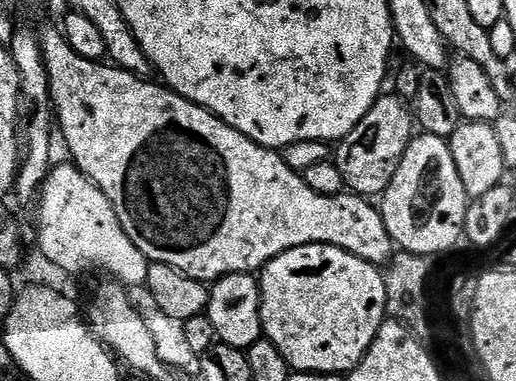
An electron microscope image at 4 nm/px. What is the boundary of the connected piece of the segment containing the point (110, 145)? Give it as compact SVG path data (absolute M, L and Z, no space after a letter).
M55 28L55 30L42 31L41 41L43 44L43 62L47 65L47 74L51 77L53 110L57 115L58 129L59 126L63 129L63 138L67 141L67 150L71 153L70 161L78 166L84 176L89 181L94 182L97 188L101 188L103 195L113 204L121 228L125 228L129 240L133 240L133 244L137 244L137 248L147 257L148 263L164 262L181 272L185 272L185 276L208 284L214 284L220 278L230 274L255 274L262 271L263 267L277 256L281 256L293 248L312 246L313 244L336 246L378 267L390 263L393 257L393 243L385 228L385 220L380 207L378 205L370 206L367 203L370 201L366 197L350 192L334 194L333 196L321 196L317 192L313 192L313 188L309 188L309 184L305 184L300 171L290 170L287 167L282 153L269 150L265 146L258 146L256 142L249 140L229 124L225 124L216 114L210 114L204 106L199 106L196 102L182 98L174 90L158 81L138 78L129 72L120 70L114 64L104 64L102 61L94 62L85 56L77 56L77 52L73 52L73 48L69 48L67 37L63 35L62 29Z

